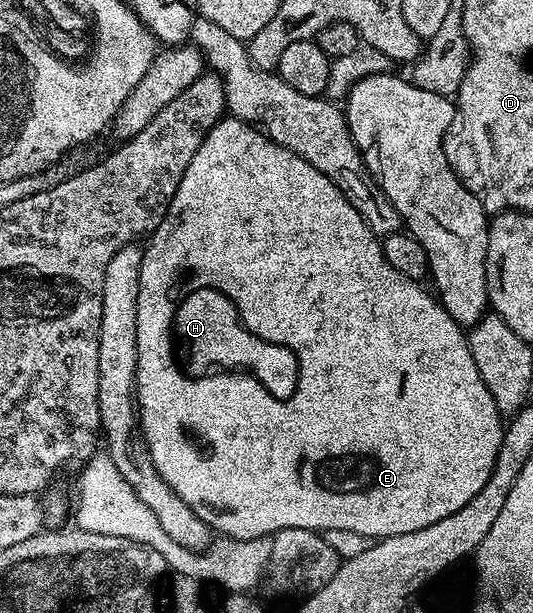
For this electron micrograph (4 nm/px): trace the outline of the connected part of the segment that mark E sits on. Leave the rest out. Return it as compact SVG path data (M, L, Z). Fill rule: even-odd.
M217 121L203 143L199 143L199 151L191 155L191 163L187 163L187 171L183 171L179 179L179 187L171 199L167 215L144 246L145 258L139 275L135 400L139 410L140 437L145 441L155 471L174 495L209 525L214 534L240 541L267 537L281 528L355 531L370 539L407 535L407 531L423 531L423 527L431 527L431 523L439 523L439 519L455 515L455 511L467 507L467 503L483 491L487 479L491 479L505 434L503 415L495 407L495 399L491 399L491 391L487 391L487 383L483 383L479 367L475 367L475 359L471 359L466 330L447 315L440 301L428 288L424 289L426 286L422 282L399 275L399 271L387 263L381 243L382 238L371 231L363 215L351 207L339 187L335 187L323 171L315 171L307 159L295 155L295 151L287 151L287 147L276 145L266 133L246 121ZM193 285L221 285L221 289L241 305L241 313L249 317L249 325L253 325L261 337L285 341L285 345L293 345L293 349L301 353L301 373L305 373L305 377L301 377L301 389L297 389L297 397L289 399L289 405L277 405L267 387L244 371L177 377L175 367L178 362L169 345L165 345L165 329L169 329L173 301L177 301L185 289L193 289Z

